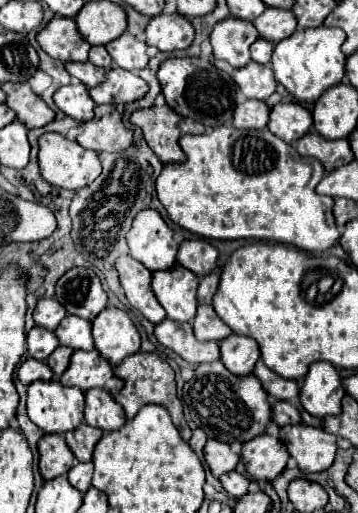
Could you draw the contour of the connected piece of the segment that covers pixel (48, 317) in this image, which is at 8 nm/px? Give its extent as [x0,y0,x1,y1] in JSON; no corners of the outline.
[34,298,66,330]

